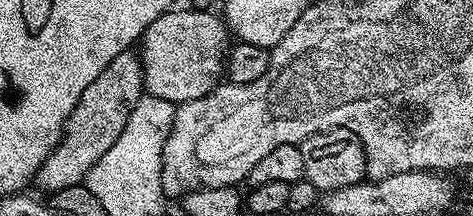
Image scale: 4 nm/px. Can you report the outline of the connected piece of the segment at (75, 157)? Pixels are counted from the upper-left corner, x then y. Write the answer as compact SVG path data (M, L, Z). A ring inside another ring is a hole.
M130 49L115 56L105 71L82 92L81 100L64 127L59 145L46 158L45 164L36 174L36 185L39 184L51 194L60 191L61 188L80 185L93 164L113 146L117 137L121 136L129 112L136 106L137 100L144 97L143 84L144 72L140 55L134 49Z

